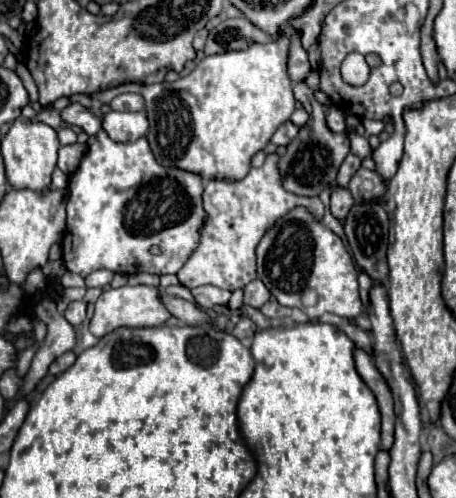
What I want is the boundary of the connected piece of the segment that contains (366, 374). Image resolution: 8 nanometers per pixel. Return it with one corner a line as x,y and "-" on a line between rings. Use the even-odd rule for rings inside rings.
356,348
354,362
356,362
356,370
358,370
360,378
366,382
366,386
372,390
372,394
378,400
380,414
382,414
382,448
390,450
390,446
394,442
394,420
396,420
392,392
390,392
386,380
382,378
382,374
376,370
368,352
364,352
362,348

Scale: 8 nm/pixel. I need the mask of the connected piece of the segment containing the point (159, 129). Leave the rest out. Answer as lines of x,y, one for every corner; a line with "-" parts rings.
280,36
270,44
254,44
248,50
226,52
206,56
196,68
176,82
160,84
122,84
116,92
140,92
146,100
146,112
150,120
148,144
158,164
180,168
202,176
204,180
242,180
250,170
250,160
256,152
264,150
280,124
290,120
296,98
292,94
290,76
286,72
288,38

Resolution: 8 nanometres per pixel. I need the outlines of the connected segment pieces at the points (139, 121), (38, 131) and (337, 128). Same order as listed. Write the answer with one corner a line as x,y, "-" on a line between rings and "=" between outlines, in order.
110,110
102,118
102,128
114,142
136,142
148,130
146,112
130,114
130,112
116,112
=
16,120
10,128
10,132
2,140
2,156
4,156
8,184
14,190
28,188
28,190
34,190
34,192
40,192
40,194
48,192
50,184
52,184
50,176
56,168
58,148
60,148
58,136
48,124
42,124
42,122
28,124
26,120
=
332,106
326,112
326,122
328,122
328,128
332,132
346,132
346,116
338,106

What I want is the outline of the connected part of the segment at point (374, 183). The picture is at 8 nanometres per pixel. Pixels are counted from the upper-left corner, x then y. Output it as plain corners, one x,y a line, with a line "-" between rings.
358,168
356,174
350,178
348,190
352,192
354,200
362,202
362,198
378,198
382,202
384,196
384,184
378,178
376,172
366,170
366,168

